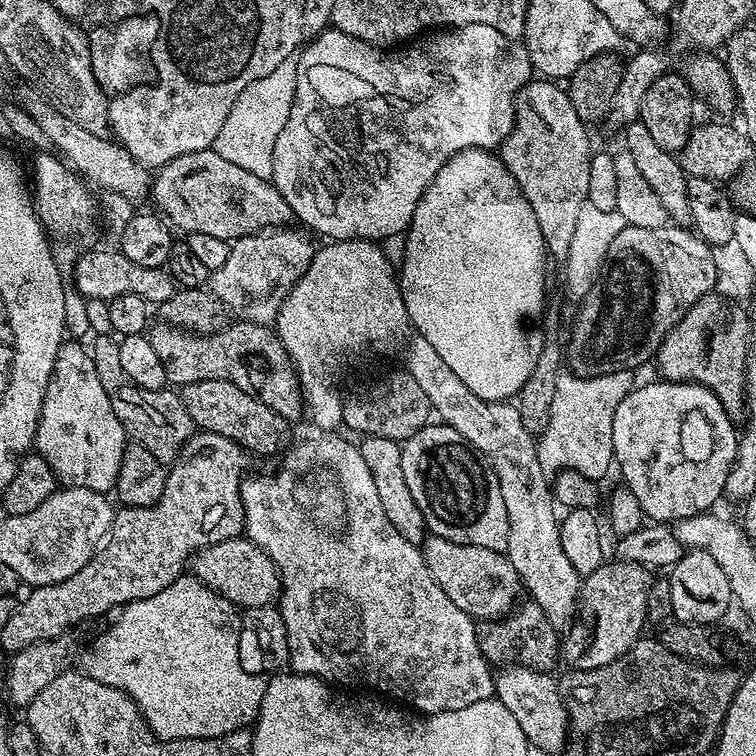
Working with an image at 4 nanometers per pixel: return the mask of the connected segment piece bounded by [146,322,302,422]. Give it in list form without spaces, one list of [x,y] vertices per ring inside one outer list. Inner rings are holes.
[[[156,322],[149,327],[146,335],[166,369],[169,385],[179,386],[199,380],[229,380],[238,386],[238,390],[246,390],[246,394],[266,402],[270,410],[282,414],[282,418],[289,422],[296,422],[302,416],[300,382],[282,342],[271,327],[232,322],[221,332],[198,336],[171,324]]]

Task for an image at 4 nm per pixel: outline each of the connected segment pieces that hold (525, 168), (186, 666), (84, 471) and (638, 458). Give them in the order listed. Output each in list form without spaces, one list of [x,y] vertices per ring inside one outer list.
[[[533,78],[516,94],[516,117],[512,129],[505,136],[498,148],[500,161],[510,170],[520,193],[530,202],[530,210],[534,210],[534,218],[538,218],[538,230],[542,230],[544,246],[549,257],[566,261],[573,255],[572,243],[578,212],[584,201],[587,201],[590,164],[594,147],[588,141],[589,129],[584,120],[578,118],[578,110],[570,106],[567,91],[559,83],[547,78]]]
[[[179,578],[166,590],[158,590],[158,594],[150,594],[150,598],[131,600],[129,604],[119,609],[120,617],[93,642],[84,656],[83,671],[87,672],[90,678],[102,682],[106,686],[120,688],[126,695],[135,702],[137,708],[144,715],[145,722],[150,730],[156,735],[157,740],[189,740],[190,738],[218,738],[231,732],[241,731],[245,726],[255,721],[262,706],[262,694],[266,694],[266,686],[269,677],[261,674],[255,676],[247,672],[240,665],[238,658],[238,634],[240,633],[240,617],[237,605],[231,604],[225,596],[219,596],[215,590],[208,588],[202,581],[195,578]]]
[[[71,342],[61,344],[50,382],[46,386],[46,398],[42,402],[34,441],[35,451],[46,458],[50,470],[54,470],[57,481],[63,487],[85,488],[108,494],[116,487],[125,447],[124,427],[122,422],[118,422],[118,414],[114,414],[114,406],[110,406],[110,398],[106,398],[106,390],[102,390],[102,381],[98,379],[98,370],[94,370],[91,351],[85,345],[83,348]]]
[[[657,379],[657,384],[644,384],[633,387],[632,391],[618,402],[618,410],[614,410],[614,438],[612,439],[612,454],[615,467],[620,467],[620,472],[624,475],[622,480],[623,487],[629,488],[638,498],[640,508],[645,517],[652,522],[679,522],[690,518],[691,516],[705,515],[716,504],[716,499],[724,496],[724,487],[726,486],[726,474],[730,474],[730,466],[736,460],[736,441],[738,439],[738,428],[734,421],[722,410],[722,402],[714,398],[710,390],[706,390],[701,384],[679,384],[673,380]]]

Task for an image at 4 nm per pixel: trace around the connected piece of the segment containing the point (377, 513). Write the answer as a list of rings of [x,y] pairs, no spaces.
[[[320,434],[317,435],[317,440],[308,440],[296,449],[293,447],[283,457],[284,465],[273,476],[249,475],[240,485],[240,501],[244,507],[244,532],[247,539],[253,540],[271,558],[280,575],[278,607],[282,614],[282,622],[286,624],[288,631],[288,664],[291,671],[300,672],[304,676],[316,676],[333,686],[361,684],[364,688],[373,688],[376,691],[373,693],[381,697],[411,706],[420,714],[462,710],[462,706],[493,699],[494,672],[478,646],[477,621],[458,610],[458,606],[454,606],[454,602],[446,598],[442,586],[434,582],[426,566],[423,551],[406,538],[402,538],[398,530],[394,530],[394,522],[390,522],[390,518],[386,518],[386,510],[382,510],[382,501],[374,487],[374,476],[370,474],[370,468],[366,466],[366,460],[362,458],[359,447],[336,435],[340,434]]]

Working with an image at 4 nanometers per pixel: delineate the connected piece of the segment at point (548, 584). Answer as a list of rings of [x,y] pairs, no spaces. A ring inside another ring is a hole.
[[[413,335],[413,340],[408,344],[408,364],[406,371],[422,386],[422,394],[426,394],[428,407],[433,413],[436,412],[443,423],[448,424],[467,442],[481,459],[485,460],[498,478],[498,486],[502,493],[502,502],[506,505],[507,517],[510,521],[509,541],[505,552],[514,570],[519,574],[521,585],[529,592],[531,601],[542,608],[547,620],[558,632],[564,631],[569,624],[570,618],[577,611],[582,583],[581,575],[567,558],[562,548],[560,518],[556,516],[555,497],[552,495],[551,483],[548,474],[542,470],[538,462],[535,437],[522,425],[519,407],[509,401],[492,401],[478,398],[472,390],[466,390],[466,384],[452,370],[442,362],[438,350],[426,342],[426,338]]]

